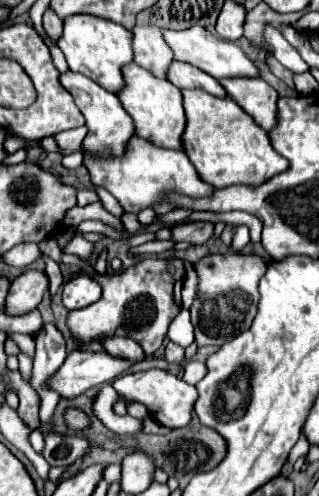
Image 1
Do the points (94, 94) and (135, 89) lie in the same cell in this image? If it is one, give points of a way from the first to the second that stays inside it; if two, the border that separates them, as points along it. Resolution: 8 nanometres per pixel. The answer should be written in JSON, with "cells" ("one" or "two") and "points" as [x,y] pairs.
{"cells":"two","points":[[116,94],[120,105],[123,105],[124,111],[128,113],[134,122],[135,134]]}

